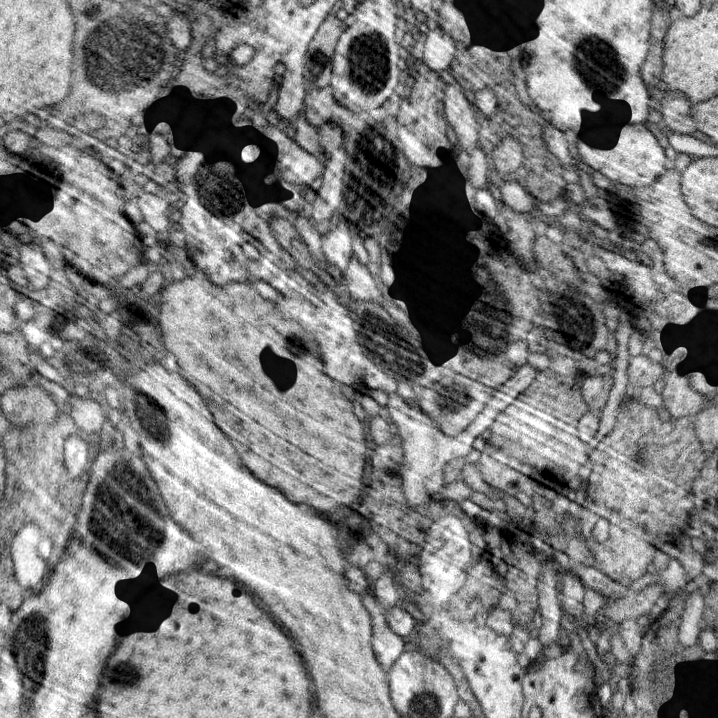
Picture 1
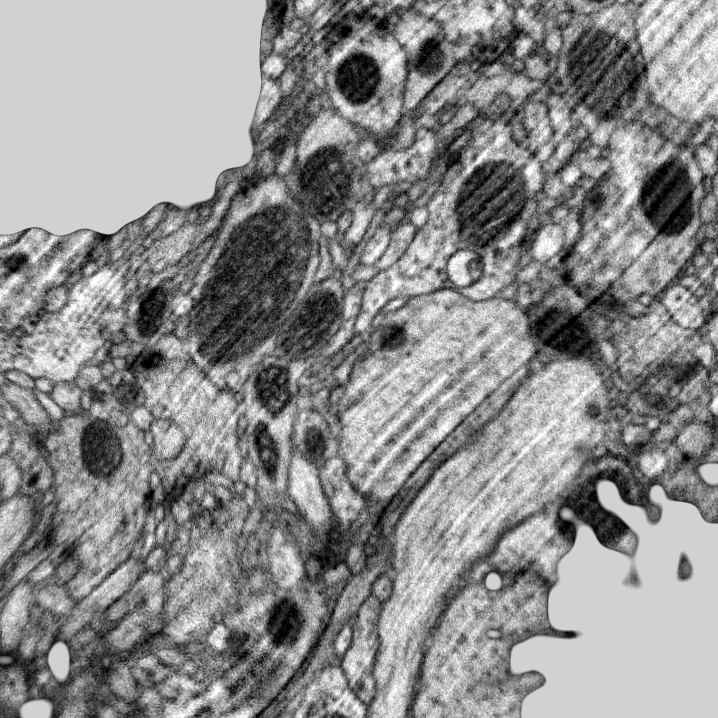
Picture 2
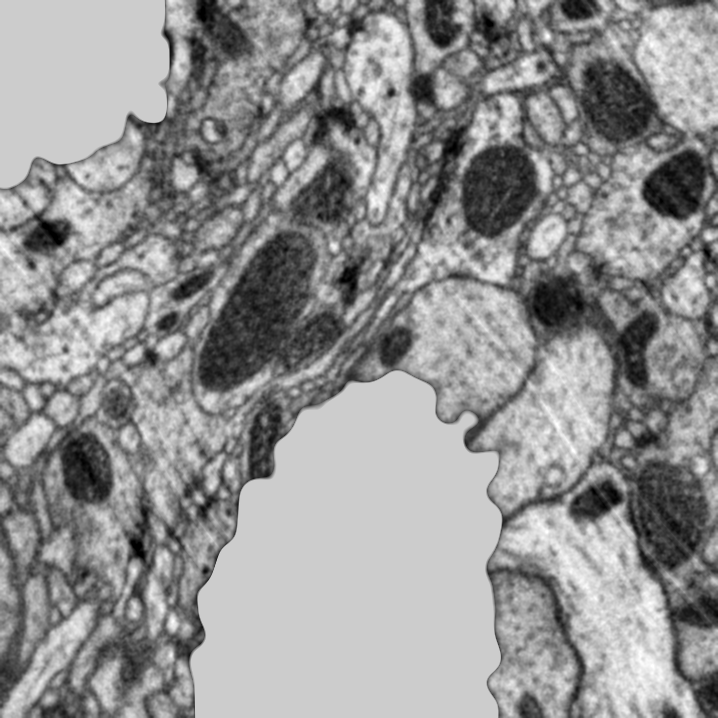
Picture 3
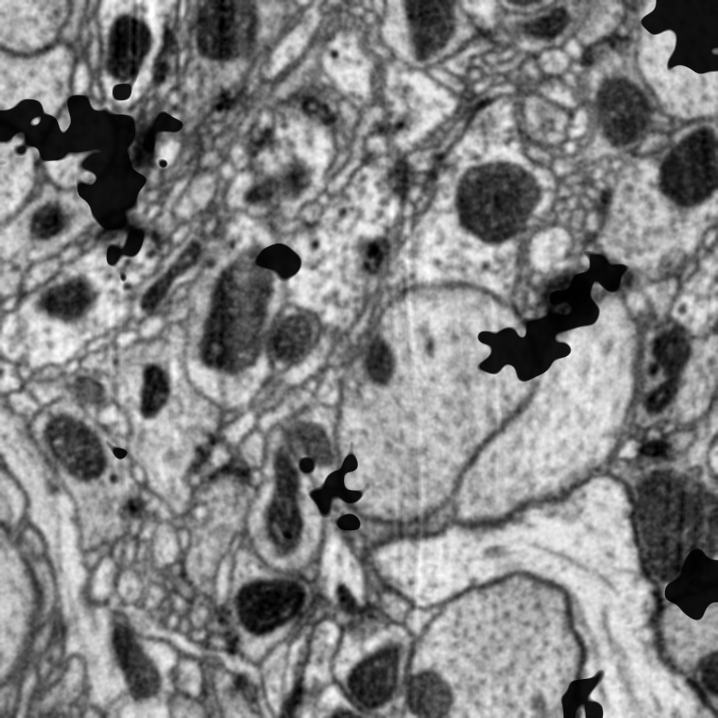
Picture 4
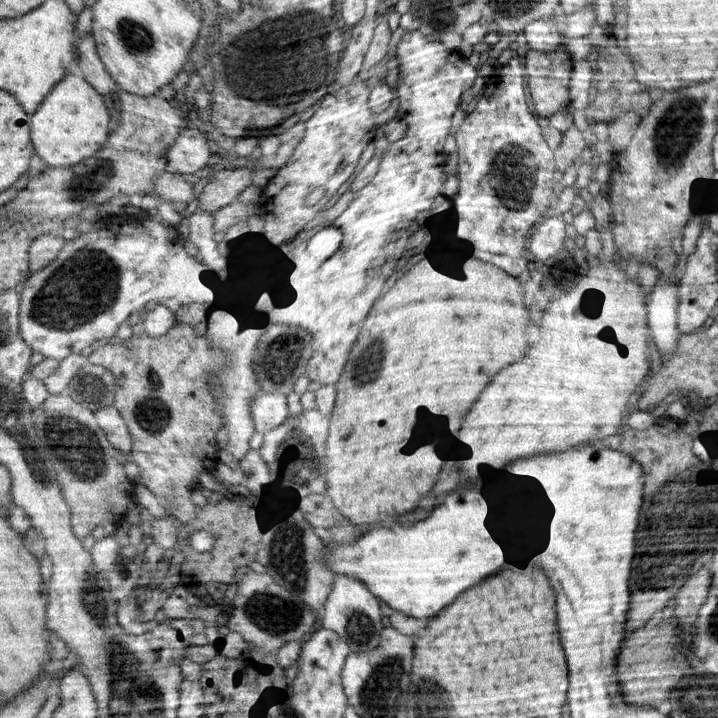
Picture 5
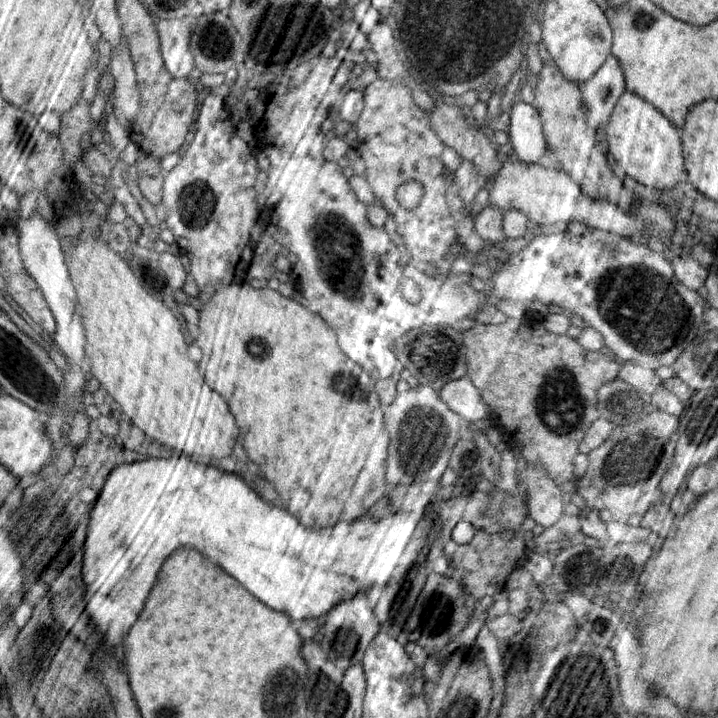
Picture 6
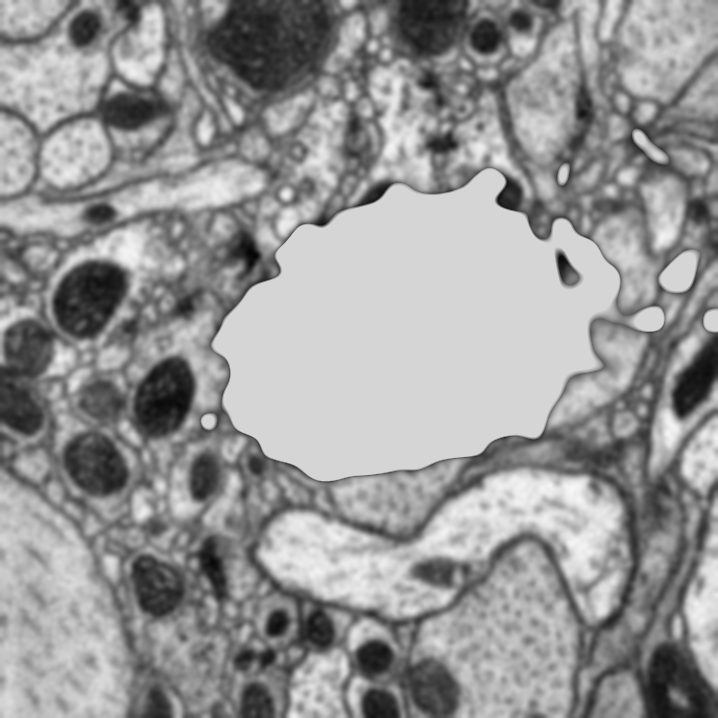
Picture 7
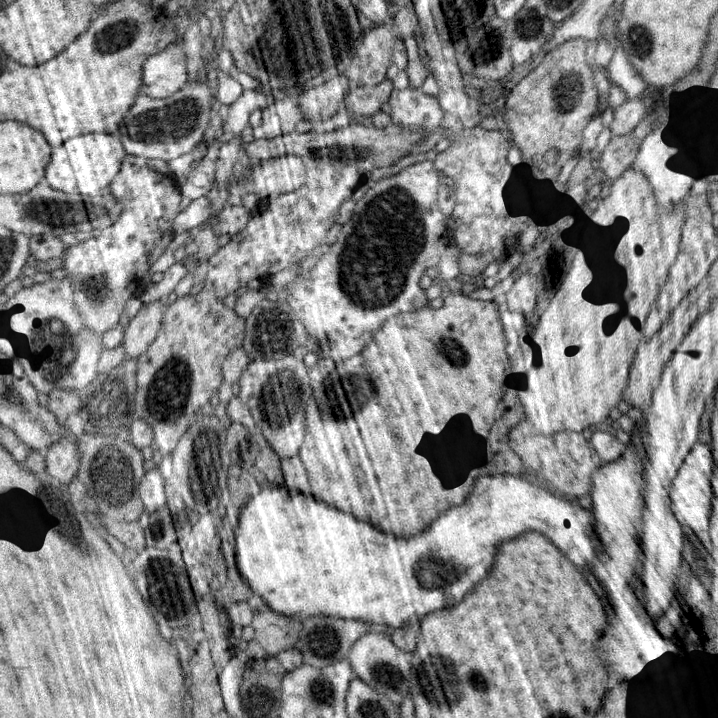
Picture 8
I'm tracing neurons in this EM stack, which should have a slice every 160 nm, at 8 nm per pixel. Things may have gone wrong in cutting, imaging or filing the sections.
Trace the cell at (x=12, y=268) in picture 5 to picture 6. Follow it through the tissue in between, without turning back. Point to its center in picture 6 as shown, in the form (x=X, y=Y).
(x=559, y=105)

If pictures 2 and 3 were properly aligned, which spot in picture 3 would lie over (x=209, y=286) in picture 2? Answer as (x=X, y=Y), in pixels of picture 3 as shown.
(x=225, y=295)

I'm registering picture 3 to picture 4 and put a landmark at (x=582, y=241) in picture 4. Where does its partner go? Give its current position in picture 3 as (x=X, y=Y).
(x=571, y=235)

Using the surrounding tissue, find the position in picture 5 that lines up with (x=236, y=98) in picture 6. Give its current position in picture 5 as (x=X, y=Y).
(x=483, y=61)

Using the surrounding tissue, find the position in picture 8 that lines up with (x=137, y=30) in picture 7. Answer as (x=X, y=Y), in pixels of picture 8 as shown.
(x=155, y=47)

